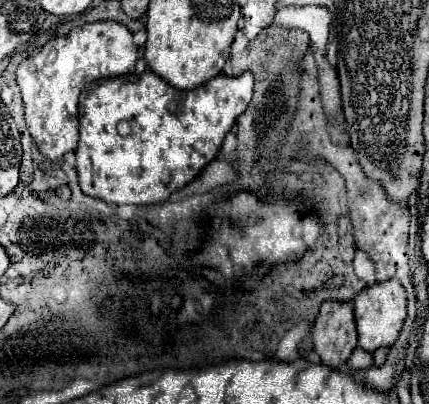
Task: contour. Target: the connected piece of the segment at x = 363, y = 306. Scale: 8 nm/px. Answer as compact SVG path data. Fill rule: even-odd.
M385 281L385 283L375 283L371 287L365 287L353 299L353 313L355 313L357 333L359 333L359 347L363 351L373 353L379 347L389 347L399 337L399 331L407 317L405 289L397 281Z

